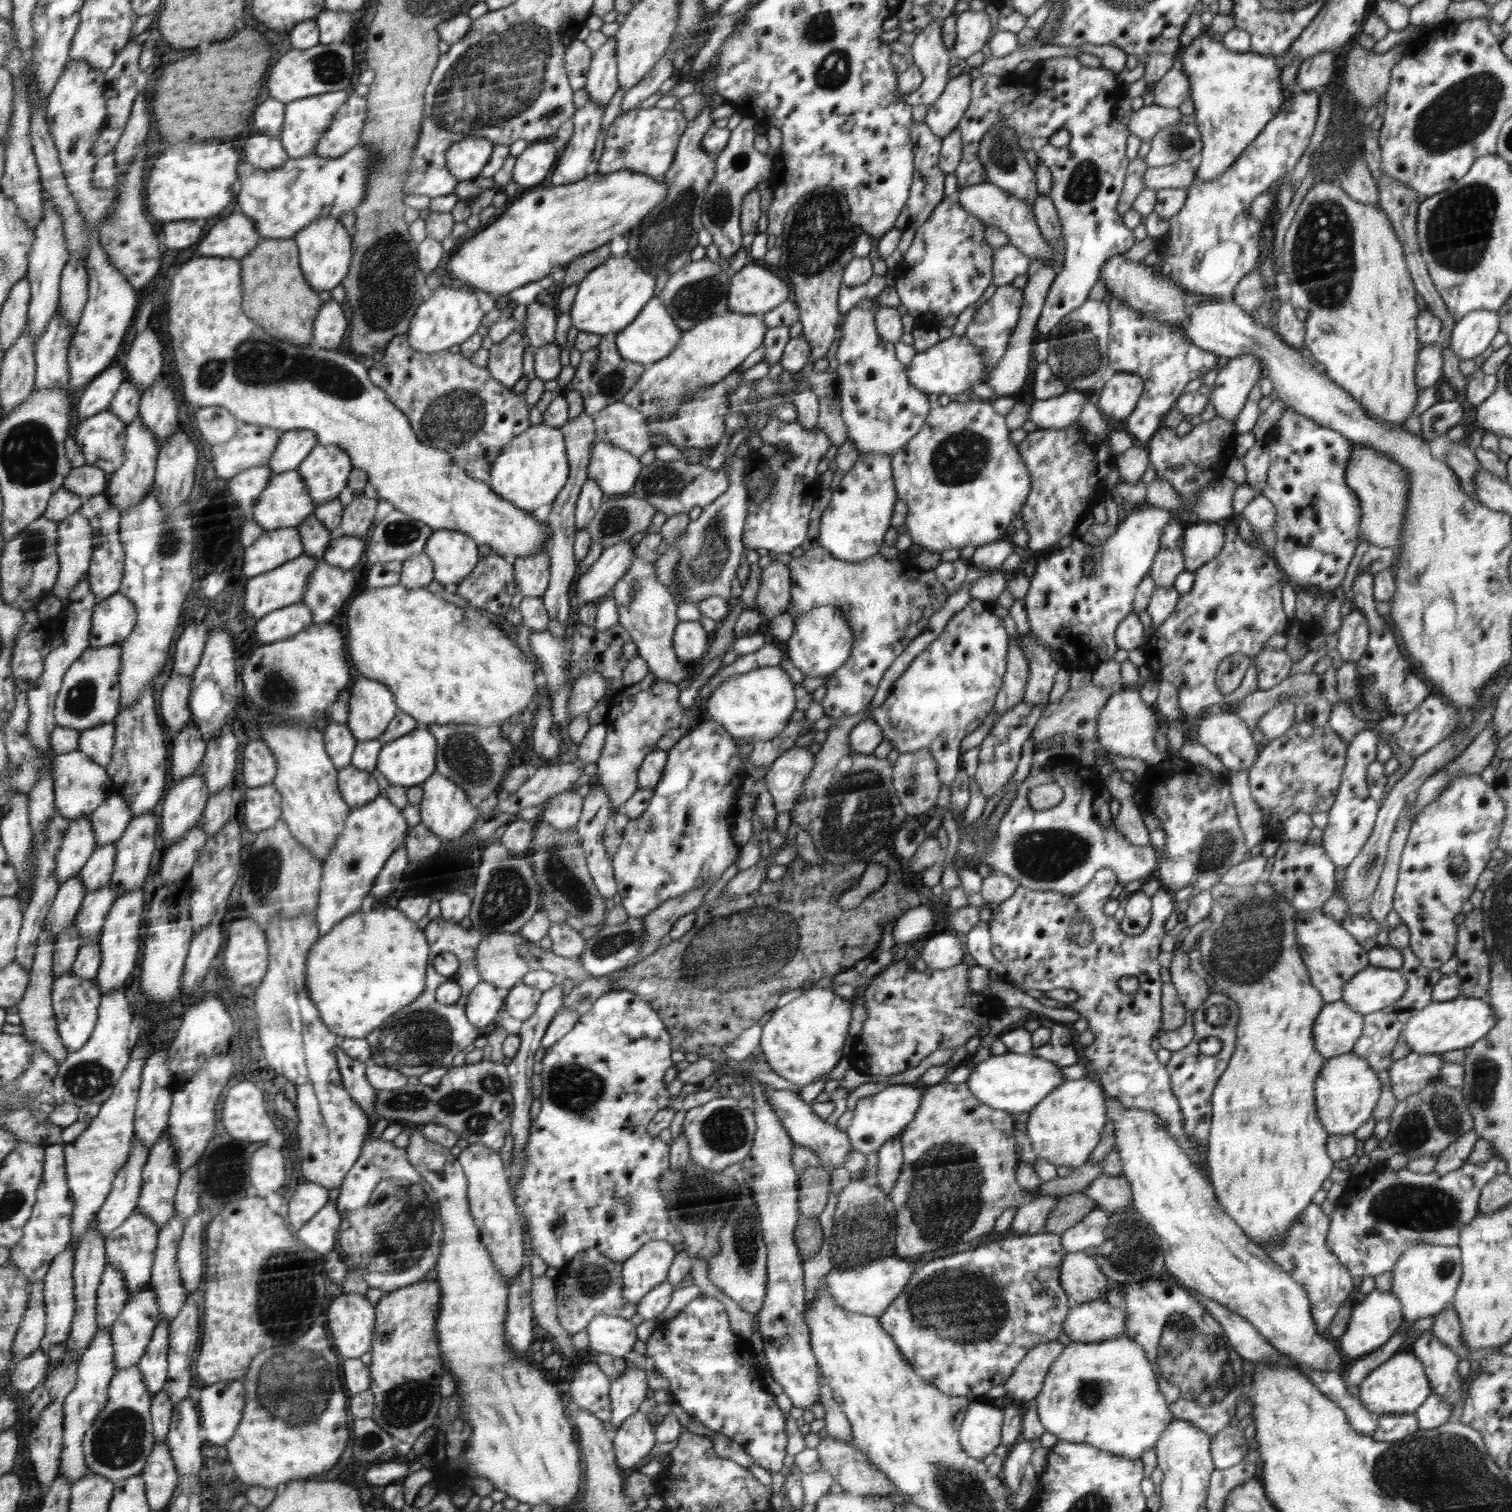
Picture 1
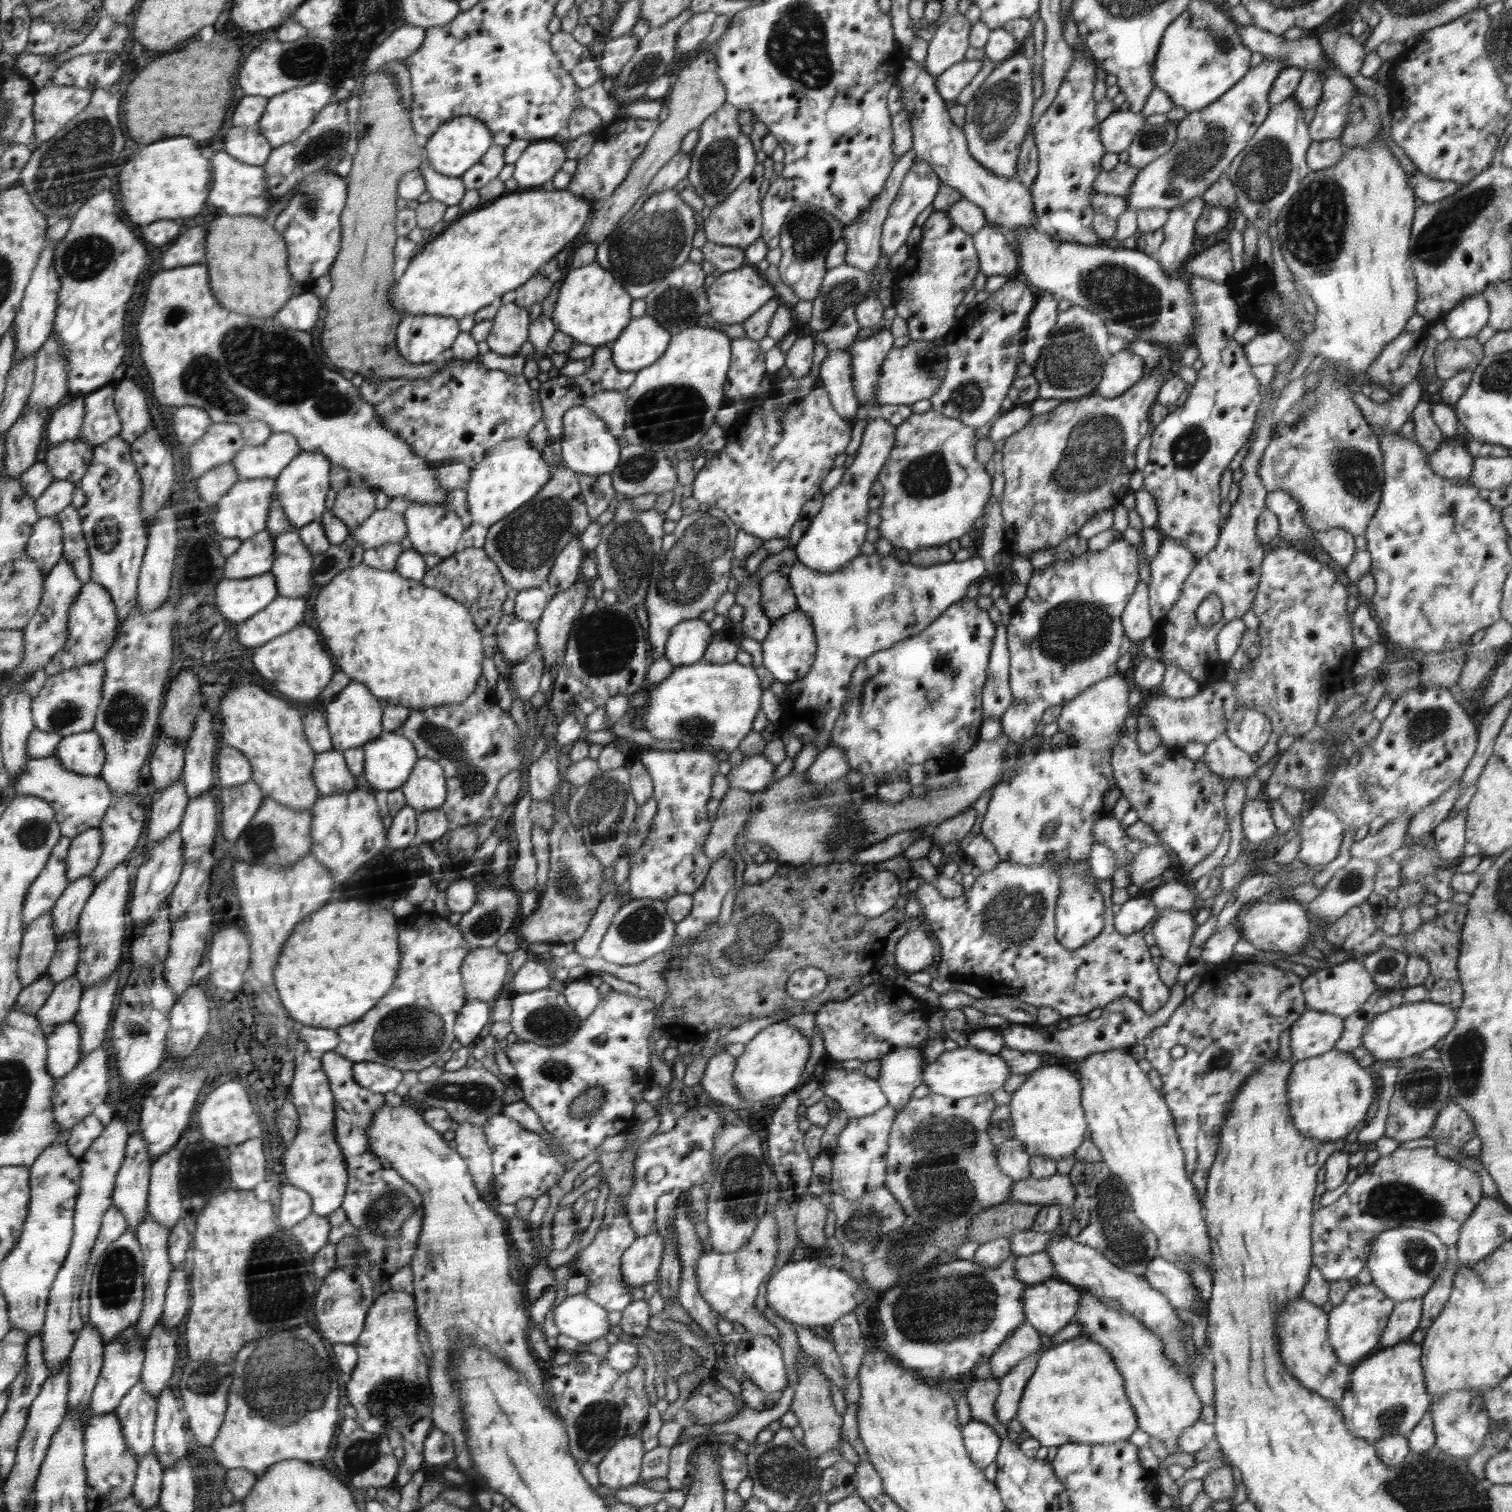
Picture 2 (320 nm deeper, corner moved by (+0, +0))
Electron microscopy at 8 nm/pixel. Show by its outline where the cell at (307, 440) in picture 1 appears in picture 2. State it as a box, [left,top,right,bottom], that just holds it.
[232,432,302,479]

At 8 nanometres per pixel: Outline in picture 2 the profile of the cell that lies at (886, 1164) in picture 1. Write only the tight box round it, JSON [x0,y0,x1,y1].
[877,1047,925,1116]

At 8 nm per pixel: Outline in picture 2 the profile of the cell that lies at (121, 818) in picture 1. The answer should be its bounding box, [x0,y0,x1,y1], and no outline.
[66,828,105,884]

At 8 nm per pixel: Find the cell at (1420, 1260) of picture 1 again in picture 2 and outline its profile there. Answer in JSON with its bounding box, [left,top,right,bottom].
[1367,1225,1447,1302]

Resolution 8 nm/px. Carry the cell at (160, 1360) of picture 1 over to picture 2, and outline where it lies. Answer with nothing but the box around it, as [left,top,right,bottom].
[114,1381,157,1461]

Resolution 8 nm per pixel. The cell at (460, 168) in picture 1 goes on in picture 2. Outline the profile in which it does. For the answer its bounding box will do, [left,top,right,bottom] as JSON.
[423,117,492,177]

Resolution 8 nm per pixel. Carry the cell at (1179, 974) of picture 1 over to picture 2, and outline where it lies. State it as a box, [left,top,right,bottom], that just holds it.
[1152,907,1196,966]

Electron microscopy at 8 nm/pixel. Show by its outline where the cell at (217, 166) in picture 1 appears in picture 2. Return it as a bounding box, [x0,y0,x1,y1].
[118,138,212,224]

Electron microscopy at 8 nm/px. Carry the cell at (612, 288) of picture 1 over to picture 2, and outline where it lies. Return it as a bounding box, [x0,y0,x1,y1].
[551,263,632,345]

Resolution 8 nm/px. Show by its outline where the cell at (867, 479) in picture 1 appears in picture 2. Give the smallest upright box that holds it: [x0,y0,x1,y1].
[793,417,895,573]

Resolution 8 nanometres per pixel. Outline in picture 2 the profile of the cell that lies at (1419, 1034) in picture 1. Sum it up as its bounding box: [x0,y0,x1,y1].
[1362,1000,1457,1060]

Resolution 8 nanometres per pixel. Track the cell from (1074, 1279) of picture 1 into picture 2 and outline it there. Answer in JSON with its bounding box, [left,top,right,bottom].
[1014,1251,1059,1285]

